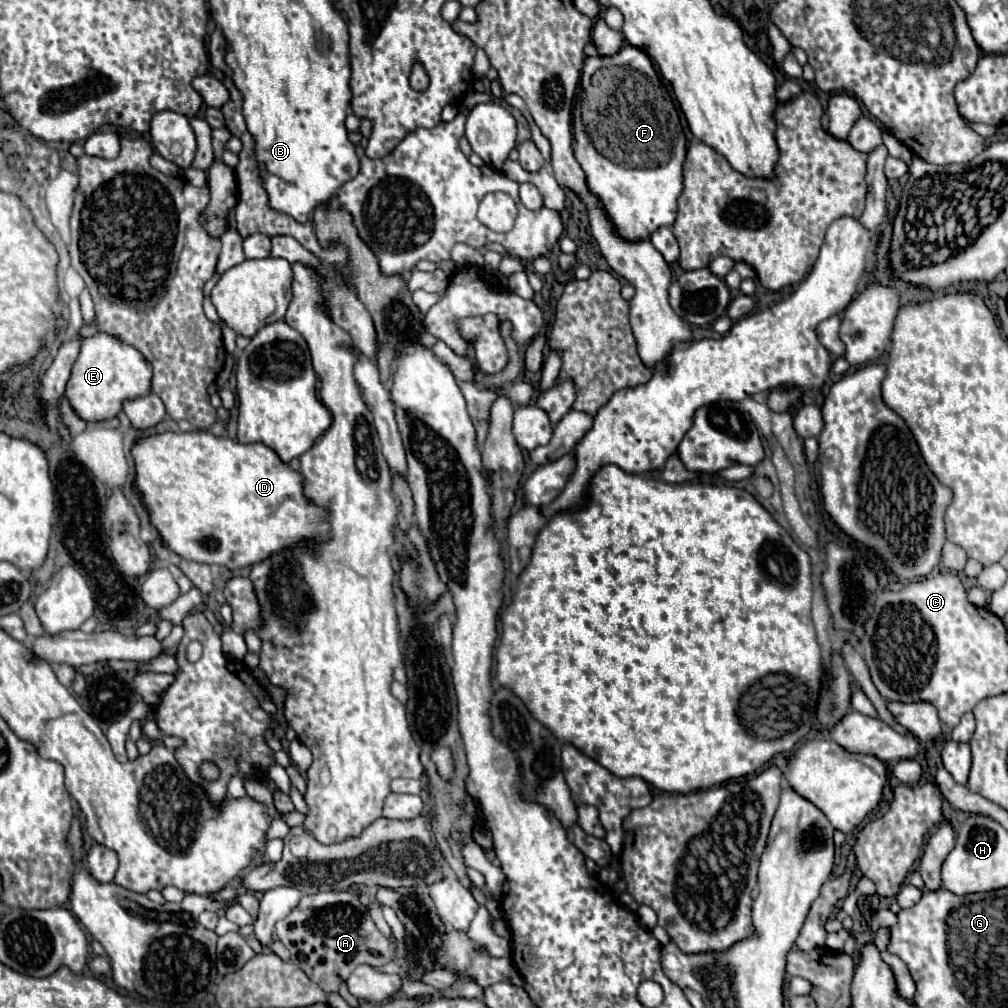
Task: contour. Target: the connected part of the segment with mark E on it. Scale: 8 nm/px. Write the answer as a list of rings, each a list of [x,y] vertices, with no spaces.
[[[99,330],[81,342],[79,358],[73,364],[65,396],[83,420],[105,420],[119,414],[123,400],[149,394],[151,376],[151,364],[135,346]]]

